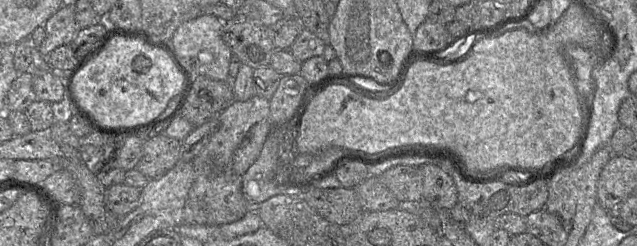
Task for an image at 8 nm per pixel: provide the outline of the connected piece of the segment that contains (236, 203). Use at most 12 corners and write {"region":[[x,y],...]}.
{"region":[[232,101],[193,159],[195,223],[222,225],[247,211],[232,160],[270,101]]}

